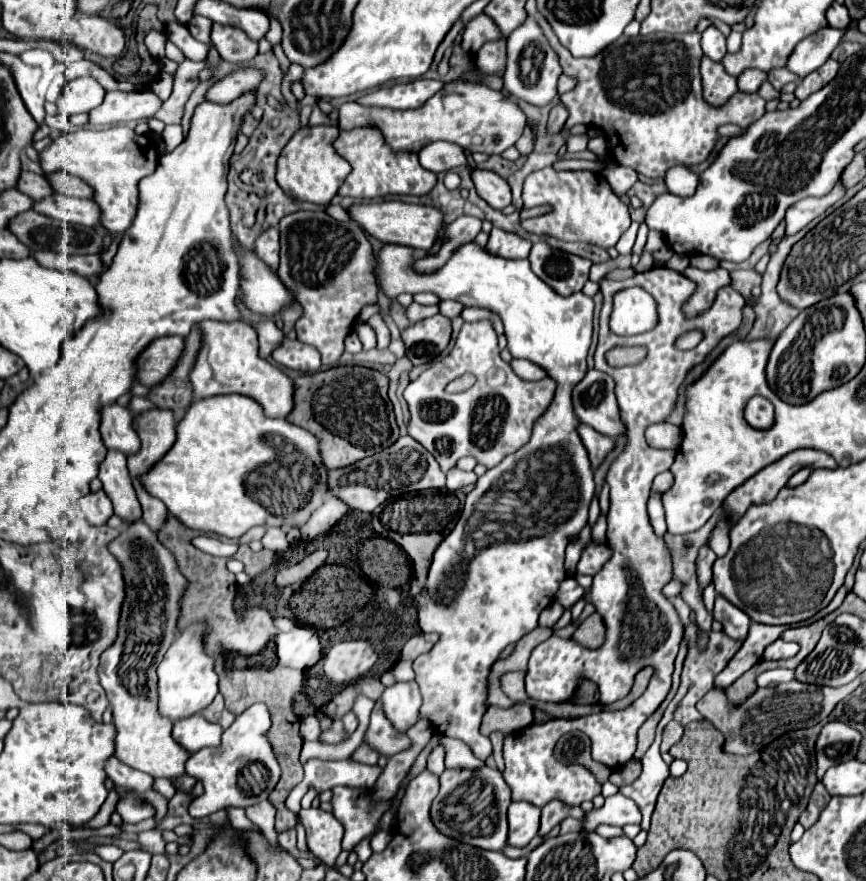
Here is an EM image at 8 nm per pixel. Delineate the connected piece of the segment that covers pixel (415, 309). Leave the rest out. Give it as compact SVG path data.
M412 302L410 306L408 306L408 318L410 318L410 322L420 322L420 320L424 320L424 318L430 318L430 316L436 316L438 314L438 306L422 306L422 304L416 304L416 302Z

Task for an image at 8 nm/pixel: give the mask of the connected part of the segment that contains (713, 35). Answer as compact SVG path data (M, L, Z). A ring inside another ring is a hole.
M710 26L702 34L702 50L704 50L704 56L708 56L710 60L720 62L726 54L726 36L718 28Z

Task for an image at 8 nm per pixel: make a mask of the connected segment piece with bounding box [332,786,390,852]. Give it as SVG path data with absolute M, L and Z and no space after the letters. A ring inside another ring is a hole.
M336 786L334 798L332 798L332 814L342 822L344 826L344 838L342 848L352 850L362 838L370 836L376 830L376 824L380 816L390 808L390 804L372 804L366 790L358 788L346 788Z

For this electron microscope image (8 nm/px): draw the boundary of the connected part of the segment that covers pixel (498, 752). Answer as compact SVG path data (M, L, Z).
M494 732L494 734L490 734L490 740L493 747L492 756L494 760L496 760L496 766L498 766L498 770L502 770L502 764L504 764L504 759L502 757L502 742L504 742L504 734Z

